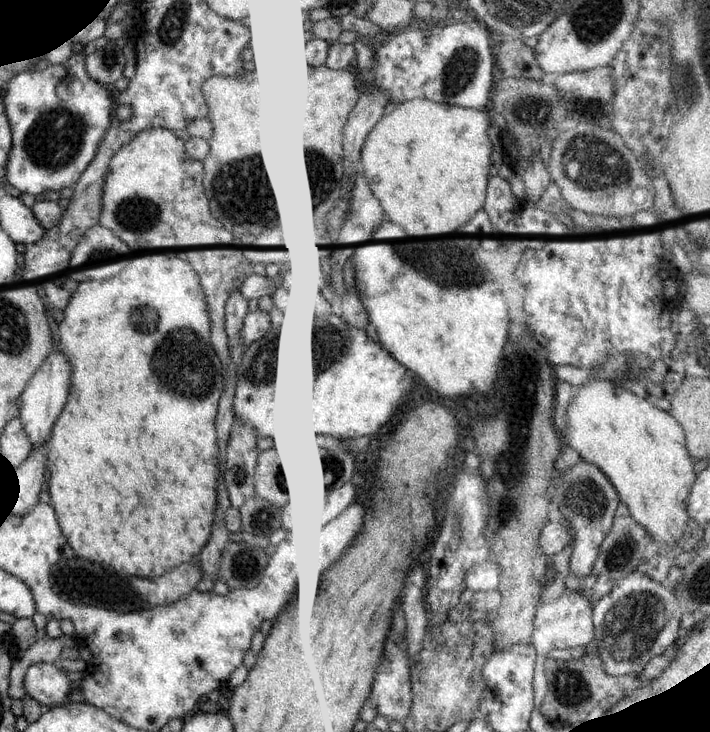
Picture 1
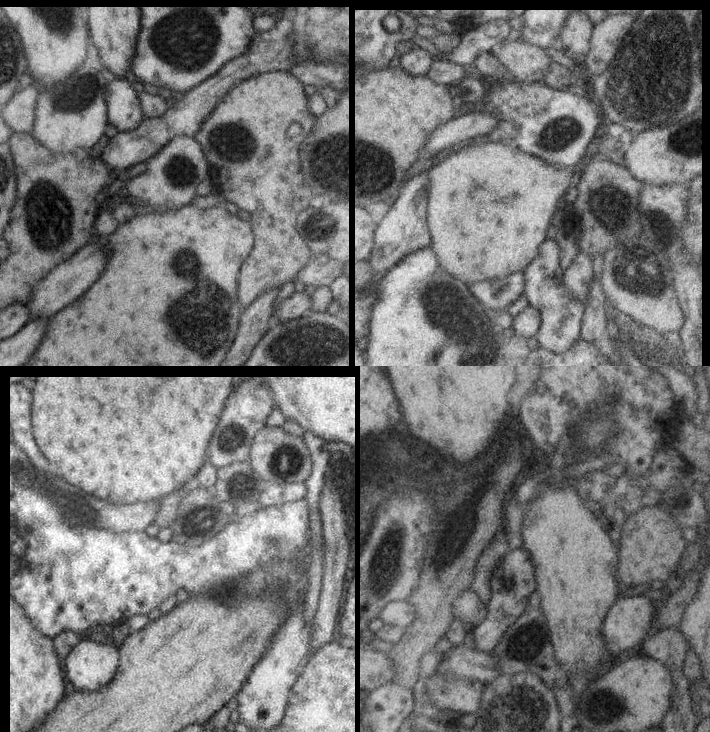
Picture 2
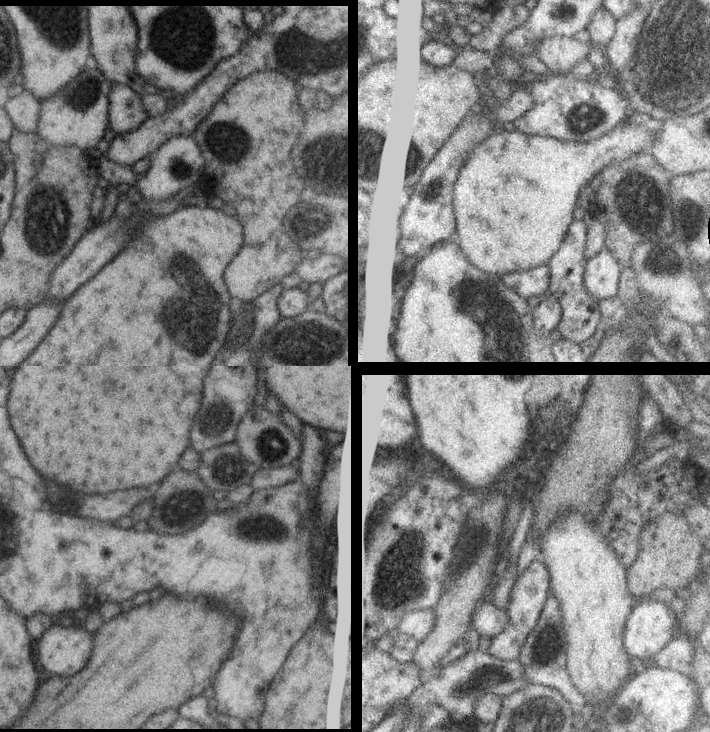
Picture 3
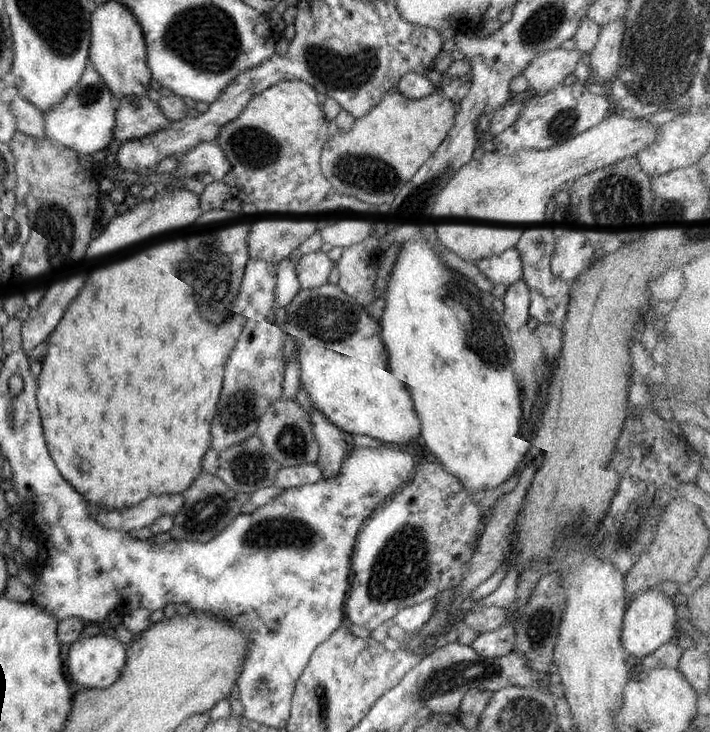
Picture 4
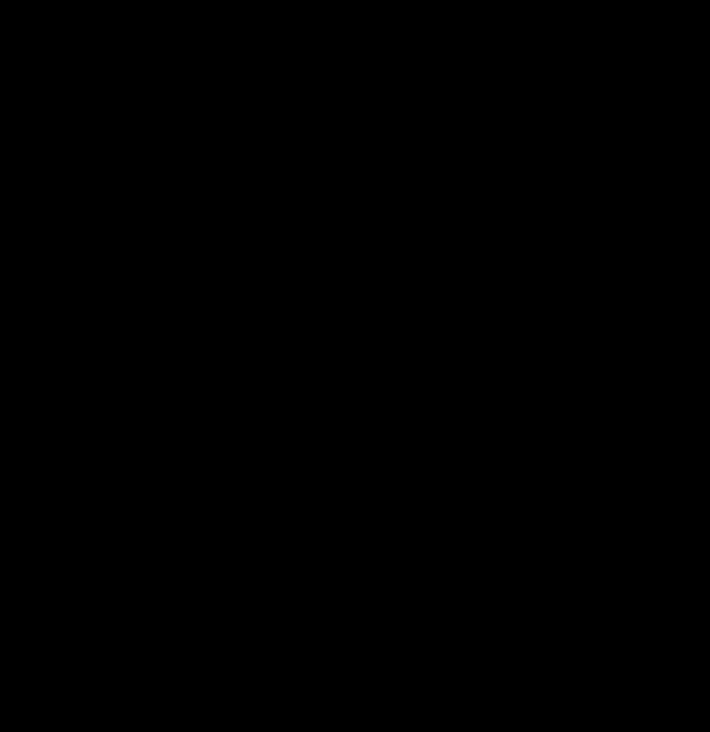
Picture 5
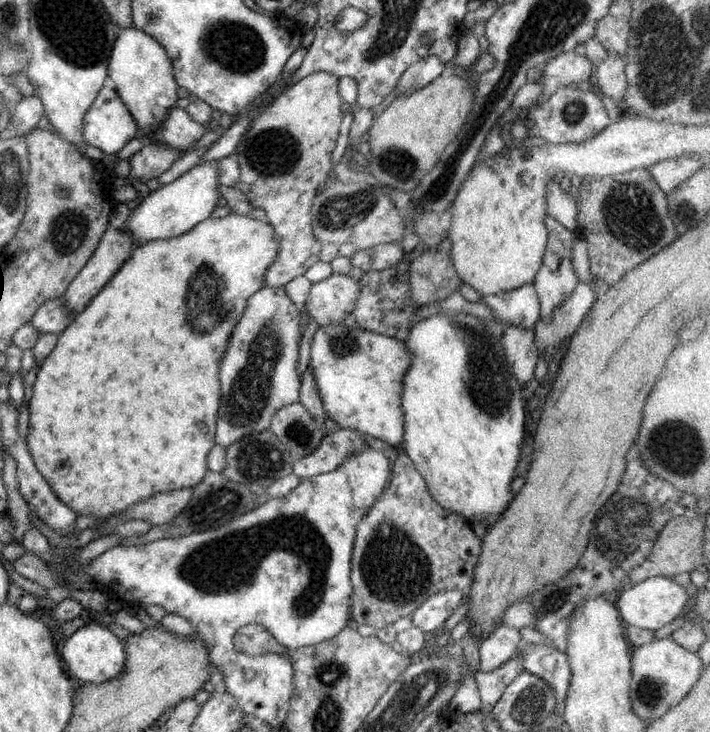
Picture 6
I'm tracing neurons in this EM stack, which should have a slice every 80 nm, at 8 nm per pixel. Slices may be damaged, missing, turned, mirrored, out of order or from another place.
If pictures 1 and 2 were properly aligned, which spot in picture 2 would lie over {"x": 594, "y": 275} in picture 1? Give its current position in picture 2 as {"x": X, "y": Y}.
{"x": 605, "y": 387}

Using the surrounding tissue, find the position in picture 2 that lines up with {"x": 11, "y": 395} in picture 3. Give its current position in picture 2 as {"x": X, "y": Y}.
{"x": 34, "y": 409}

